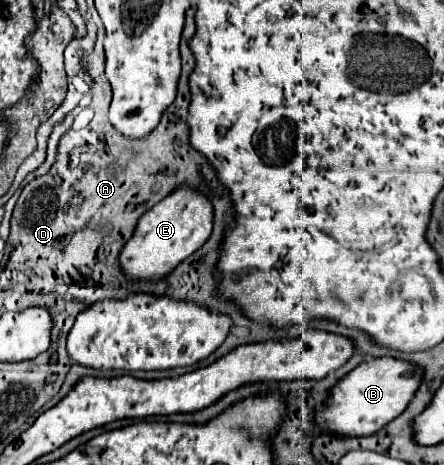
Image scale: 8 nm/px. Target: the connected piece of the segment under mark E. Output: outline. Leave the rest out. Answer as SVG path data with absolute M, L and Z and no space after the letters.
M189 184L177 186L169 196L139 218L133 238L121 252L121 266L133 278L157 280L171 272L181 260L199 250L213 230L213 204Z

